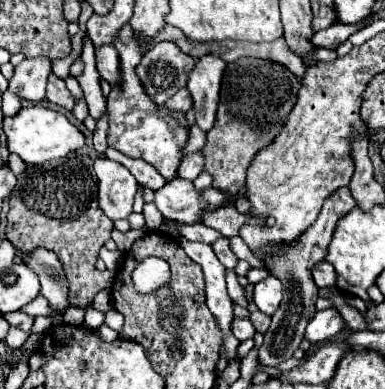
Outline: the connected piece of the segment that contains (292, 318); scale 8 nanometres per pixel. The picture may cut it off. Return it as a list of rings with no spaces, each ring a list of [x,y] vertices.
[[[341,187],[337,189],[337,193],[329,195],[323,203],[323,209],[317,217],[317,221],[301,235],[299,243],[291,249],[277,249],[277,253],[273,253],[273,257],[263,257],[263,263],[265,267],[281,279],[283,283],[283,301],[279,305],[279,309],[273,313],[271,317],[271,325],[265,333],[265,341],[263,345],[259,347],[259,361],[265,363],[265,365],[279,365],[281,361],[289,359],[293,355],[293,351],[299,347],[301,339],[303,339],[303,333],[305,333],[305,327],[307,323],[313,319],[315,315],[315,301],[317,301],[317,285],[313,283],[311,279],[311,267],[319,261],[323,261],[325,253],[327,253],[327,247],[329,241],[331,241],[331,233],[335,229],[335,223],[345,215],[349,213],[351,209],[355,207],[355,201],[353,201],[353,195],[349,193],[349,187]]]

